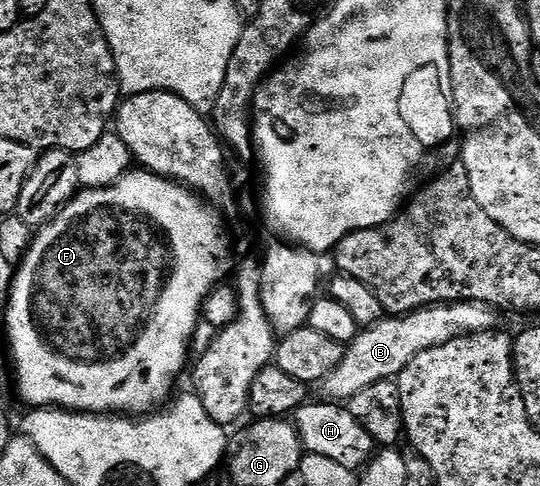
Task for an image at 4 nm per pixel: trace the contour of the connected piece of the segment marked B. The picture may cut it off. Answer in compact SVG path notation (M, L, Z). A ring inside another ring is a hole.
M442 303L423 307L409 315L385 317L373 327L365 327L353 343L347 344L342 361L319 384L323 398L328 401L347 401L354 393L362 393L370 385L383 379L396 379L418 353L454 341L463 335L476 335L479 331L493 330L497 325L497 312L484 303Z

